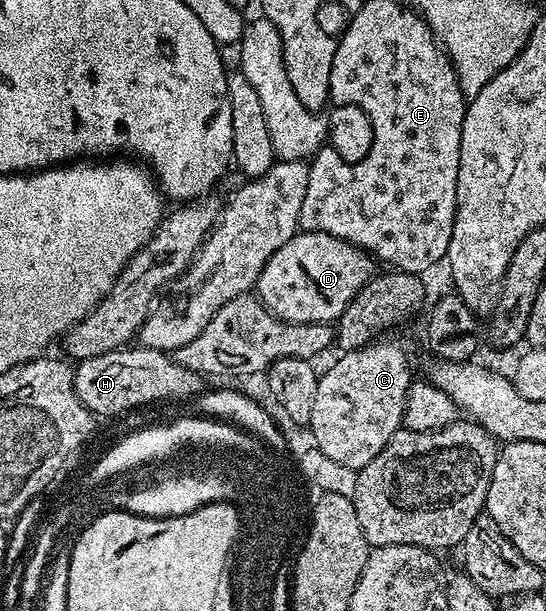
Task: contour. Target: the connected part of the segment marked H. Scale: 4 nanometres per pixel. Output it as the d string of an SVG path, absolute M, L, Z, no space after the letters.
M140 345L103 353L103 357L82 359L76 364L73 373L79 401L83 401L87 410L97 417L121 415L132 407L145 407L148 403L161 403L164 399L188 400L202 390L201 383L202 376L179 365L172 354Z

